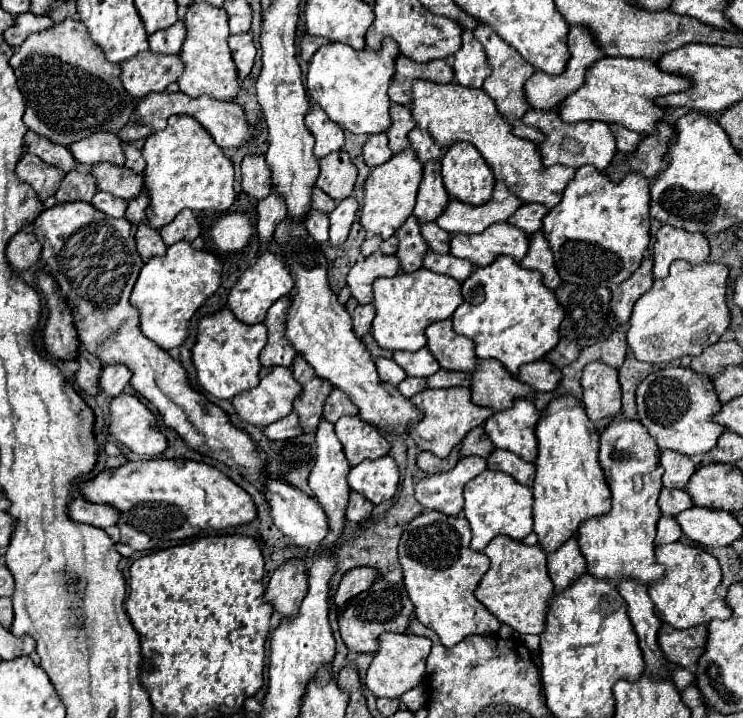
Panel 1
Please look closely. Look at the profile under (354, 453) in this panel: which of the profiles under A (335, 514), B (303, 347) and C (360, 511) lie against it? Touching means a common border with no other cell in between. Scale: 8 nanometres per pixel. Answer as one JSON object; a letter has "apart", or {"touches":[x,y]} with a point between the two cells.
{"A":{"touches":[342,446]},"B":{"touches":[370,423]},"C":"apart"}

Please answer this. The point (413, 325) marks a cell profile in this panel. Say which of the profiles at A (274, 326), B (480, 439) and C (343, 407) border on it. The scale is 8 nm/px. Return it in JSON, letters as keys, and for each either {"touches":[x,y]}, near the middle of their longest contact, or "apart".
{"A":"apart","B":"apart","C":"apart"}

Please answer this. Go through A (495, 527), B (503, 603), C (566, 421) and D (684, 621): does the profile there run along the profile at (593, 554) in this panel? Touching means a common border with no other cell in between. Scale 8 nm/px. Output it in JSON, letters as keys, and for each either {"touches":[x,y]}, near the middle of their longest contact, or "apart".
{"A":"apart","B":{"touches":[548,573]},"C":{"touches":[608,488]},"D":{"touches":[655,554]}}

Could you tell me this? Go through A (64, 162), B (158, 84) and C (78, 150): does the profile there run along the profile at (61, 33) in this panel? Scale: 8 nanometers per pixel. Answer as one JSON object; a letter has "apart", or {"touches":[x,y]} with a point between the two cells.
{"A":{"touches":[53,140]},"B":{"touches":[124,87]},"C":{"touches":[90,135]}}

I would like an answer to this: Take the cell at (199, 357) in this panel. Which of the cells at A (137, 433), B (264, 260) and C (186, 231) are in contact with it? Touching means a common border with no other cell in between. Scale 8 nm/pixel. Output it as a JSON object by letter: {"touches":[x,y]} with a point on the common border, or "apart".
{"A":"apart","B":{"touches":[240,319]},"C":"apart"}

